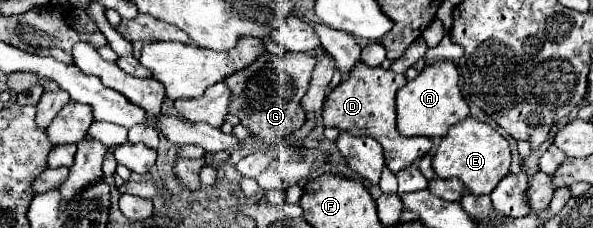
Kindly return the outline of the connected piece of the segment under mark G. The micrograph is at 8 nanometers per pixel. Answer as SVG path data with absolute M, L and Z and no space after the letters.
M265 53L243 71L233 73L225 79L225 85L231 91L229 113L237 115L241 119L241 125L249 129L251 137L259 139L261 143L273 143L287 137L289 133L297 131L305 121L301 97L309 87L315 63L317 59L311 53L285 53L281 57Z

